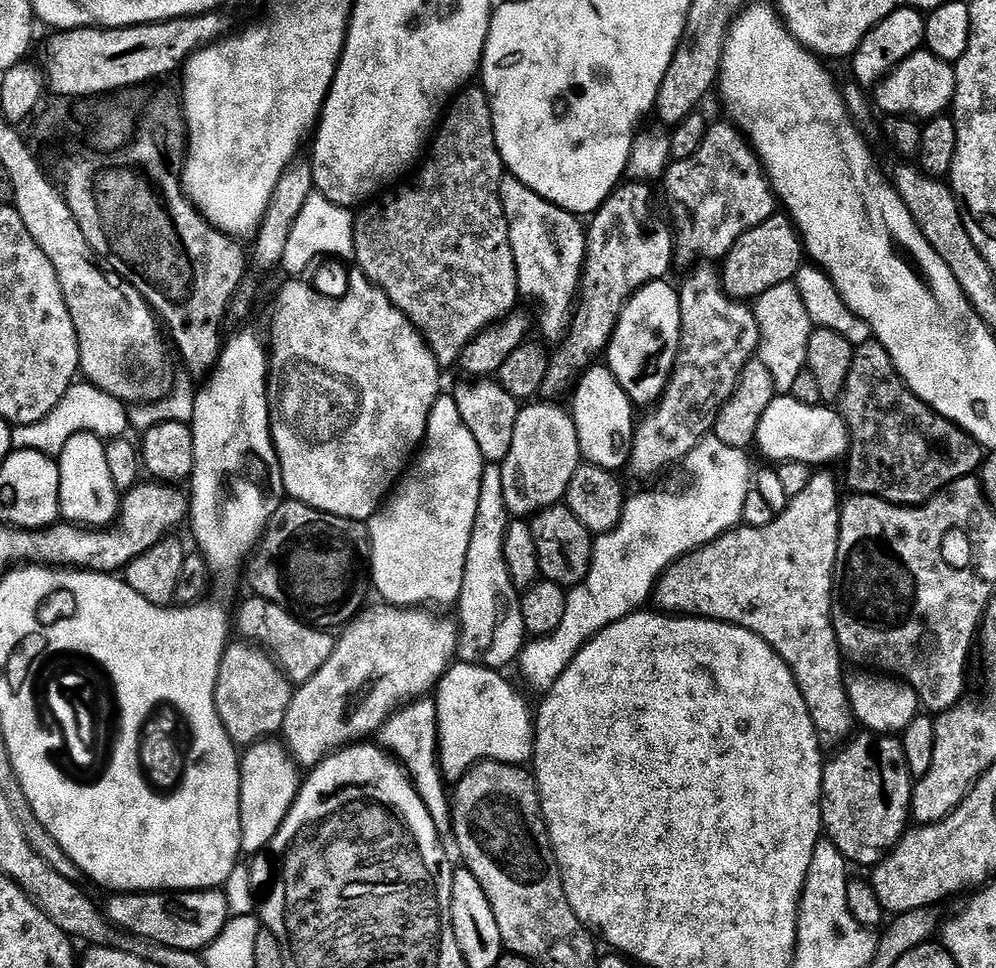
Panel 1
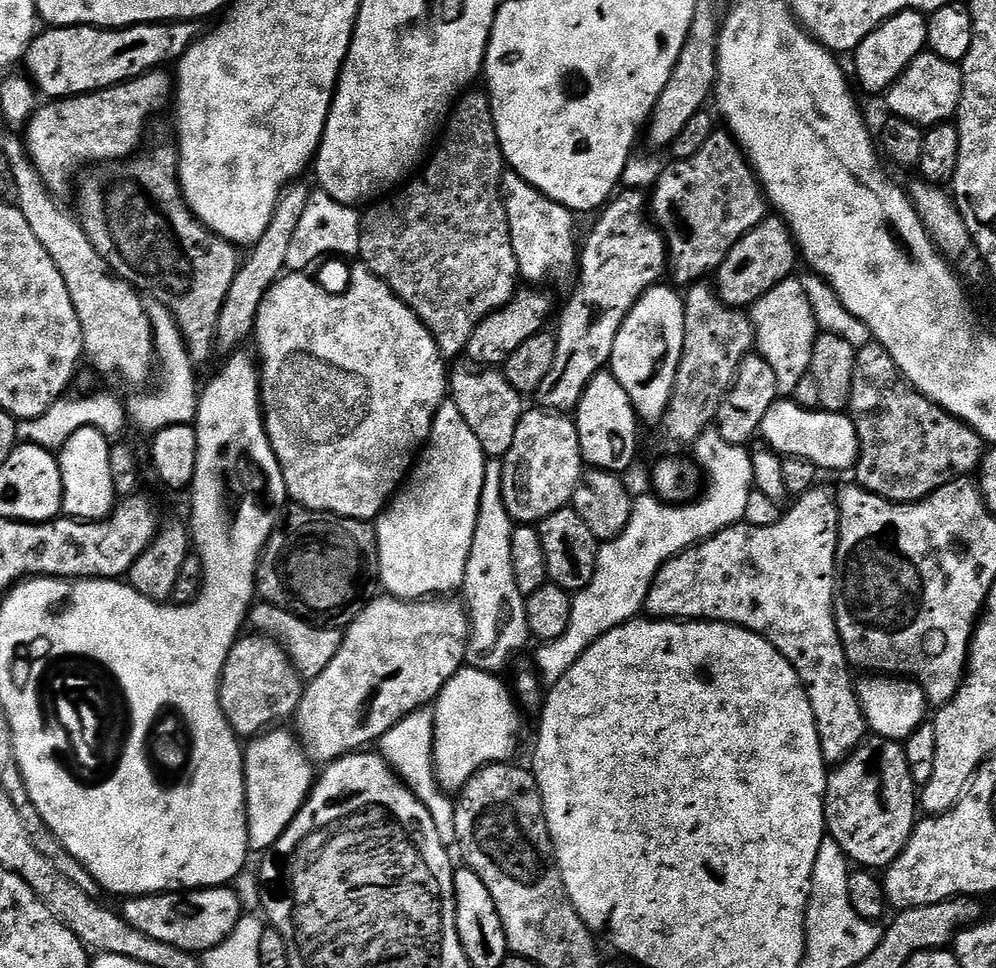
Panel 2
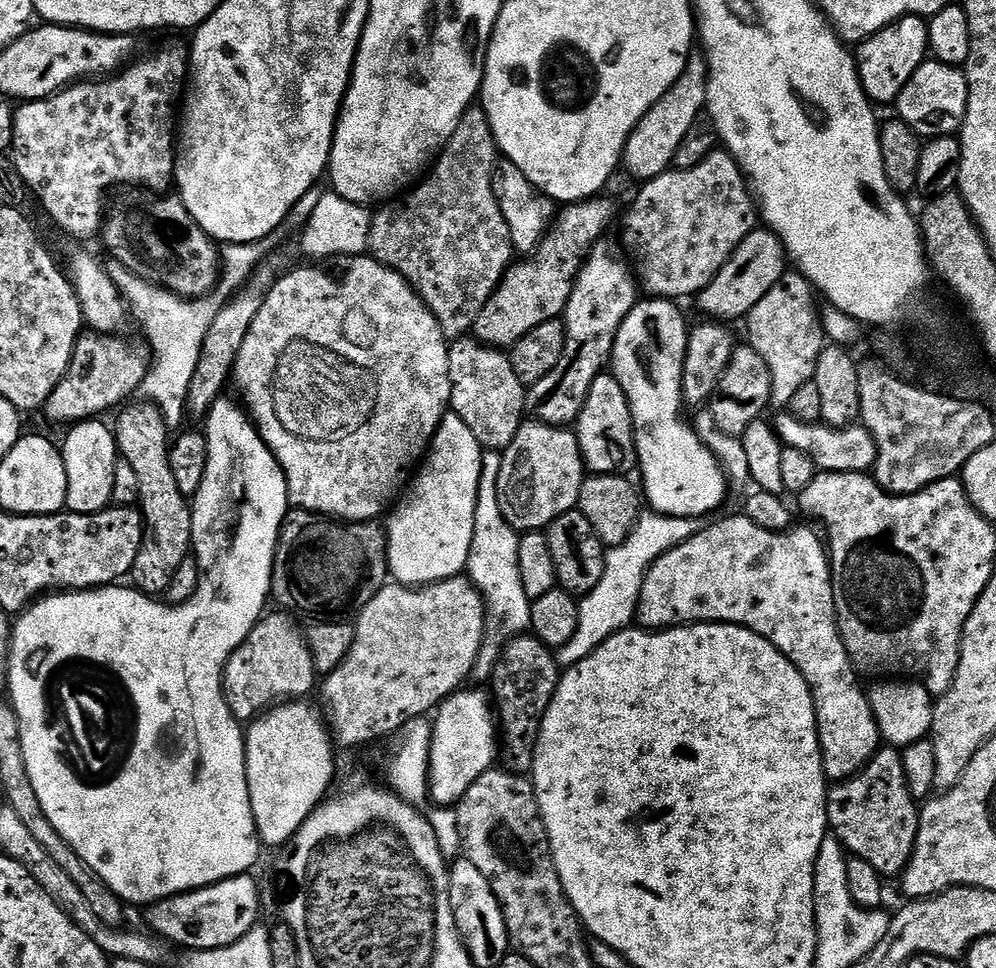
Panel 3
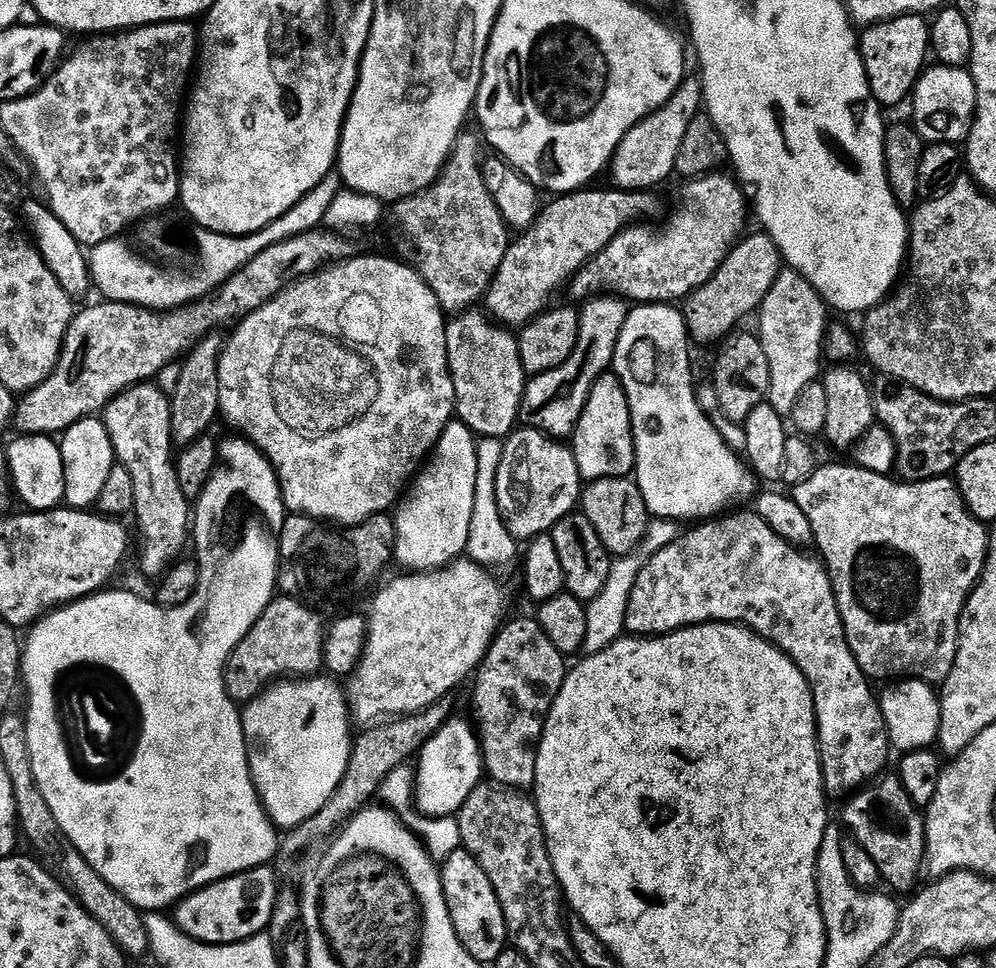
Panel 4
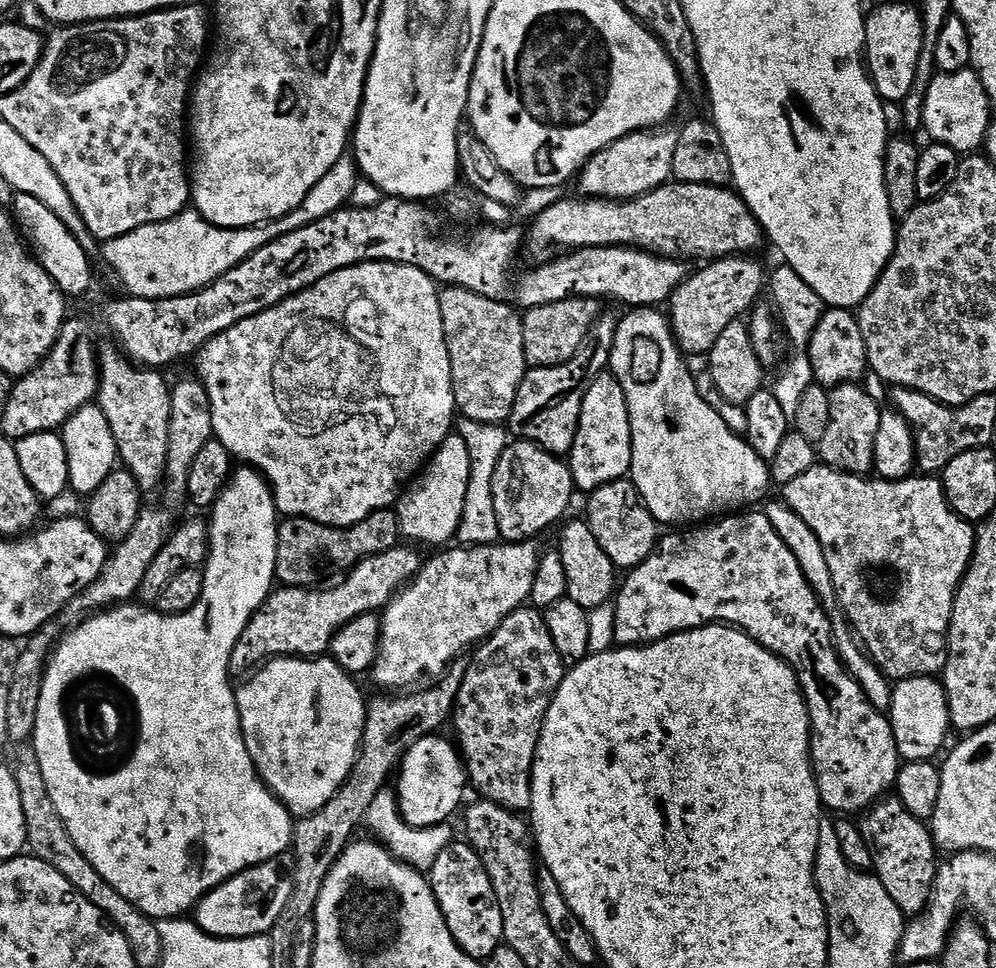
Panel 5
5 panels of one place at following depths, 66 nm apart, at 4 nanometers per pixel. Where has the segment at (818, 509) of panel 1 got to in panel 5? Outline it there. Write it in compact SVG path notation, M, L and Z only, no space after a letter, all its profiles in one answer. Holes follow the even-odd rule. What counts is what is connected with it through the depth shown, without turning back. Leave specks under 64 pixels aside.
M760 510L728 514L715 522L676 530L673 536L665 535L659 541L658 550L646 558L646 562L631 569L619 585L614 597L616 644L654 644L667 636L690 632L694 628L707 628L709 624L741 629L766 651L785 660L800 684L804 704L808 708L812 772L816 775L821 805L840 812L836 814L863 813L885 799L896 787L902 759L892 733L892 723L881 709L869 702L860 683L841 662L832 642L832 621L816 591L806 582L802 566L798 566L798 558L794 558L794 554L790 554L790 546L778 538L767 515L756 511Z

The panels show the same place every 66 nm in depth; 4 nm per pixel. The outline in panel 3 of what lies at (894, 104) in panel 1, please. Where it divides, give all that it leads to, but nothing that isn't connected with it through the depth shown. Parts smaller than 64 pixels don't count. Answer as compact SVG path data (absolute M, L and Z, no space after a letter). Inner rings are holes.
M928 58L922 66L918 66L918 70L914 70L914 78L906 82L902 94L896 100L894 111L922 138L956 136L964 124L967 105L968 83L963 71L957 65Z

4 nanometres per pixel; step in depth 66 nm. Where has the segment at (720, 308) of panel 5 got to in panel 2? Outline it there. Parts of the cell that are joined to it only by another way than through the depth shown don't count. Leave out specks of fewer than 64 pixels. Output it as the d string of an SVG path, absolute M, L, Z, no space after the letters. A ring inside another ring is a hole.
M781 217L766 218L735 244L717 269L717 296L725 305L737 310L752 306L762 295L793 275L796 260L798 264L798 249L791 229Z

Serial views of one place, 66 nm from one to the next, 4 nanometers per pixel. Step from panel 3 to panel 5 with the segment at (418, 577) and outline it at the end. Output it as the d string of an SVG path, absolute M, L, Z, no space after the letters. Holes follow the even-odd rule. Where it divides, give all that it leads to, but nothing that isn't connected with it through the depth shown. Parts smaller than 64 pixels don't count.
M449 434L440 447L432 452L426 467L415 477L411 485L413 488L403 493L398 504L400 531L407 539L409 536L412 540L429 540L432 544L447 545L447 540L455 537L466 506L470 462L470 451L459 434Z

